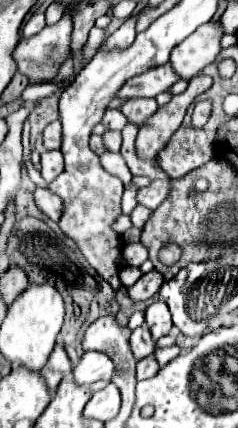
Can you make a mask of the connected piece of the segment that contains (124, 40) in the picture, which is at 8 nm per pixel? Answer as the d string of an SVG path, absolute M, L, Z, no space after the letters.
M130 16L130 18L128 18L112 36L106 38L102 50L104 50L104 52L110 52L110 50L128 48L128 46L134 42L134 38L136 38L137 35L134 26L136 26L136 16Z

